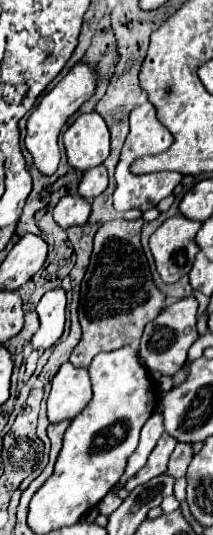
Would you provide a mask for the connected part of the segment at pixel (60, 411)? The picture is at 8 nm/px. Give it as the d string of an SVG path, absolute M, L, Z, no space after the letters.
M70 362L62 364L52 380L48 396L48 418L50 422L74 420L80 410L90 402L90 378L86 368L74 368Z

